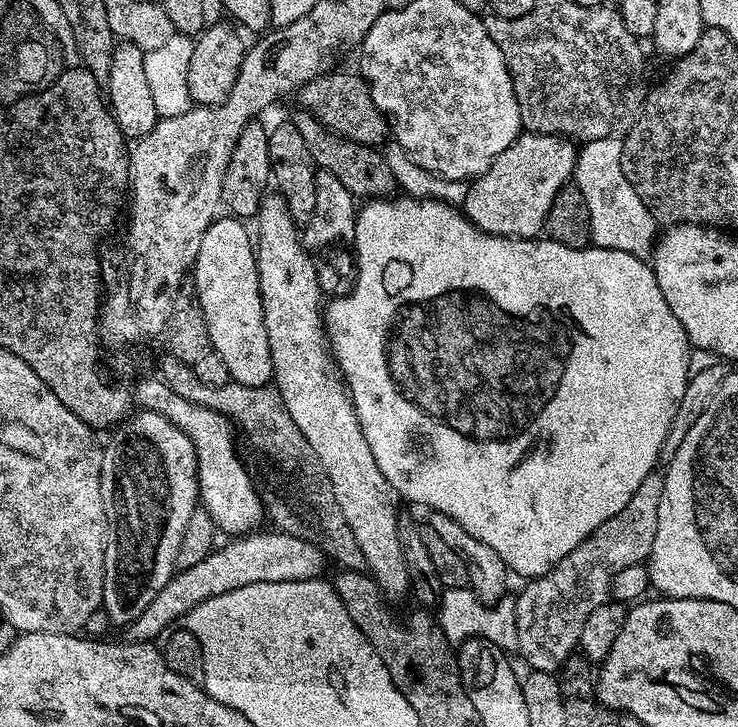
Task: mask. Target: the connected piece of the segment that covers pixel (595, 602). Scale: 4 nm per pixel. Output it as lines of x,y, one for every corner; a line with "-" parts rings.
656,470
642,478
642,486
634,490
634,498
630,498
614,518
602,522
594,534
574,546
574,550
544,576
529,579
520,597
515,597
516,648
524,655
531,671
559,673
569,656
577,651
586,618
590,618
598,606
609,603
618,570
647,561
654,546
654,534
658,534
658,506
662,503
663,485
664,477

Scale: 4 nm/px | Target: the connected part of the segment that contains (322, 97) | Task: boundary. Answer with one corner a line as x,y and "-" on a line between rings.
329,70
323,76
314,78
298,89
300,108
311,112
316,119
321,120
333,133
347,136
349,140
359,144
380,146
384,139
390,136
390,121
380,112
374,98
368,89
363,75
351,76
348,72

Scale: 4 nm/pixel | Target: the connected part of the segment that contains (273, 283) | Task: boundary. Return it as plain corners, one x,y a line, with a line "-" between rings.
265,195
260,203
259,220
260,240
258,236
254,247
266,322
266,338
272,351
274,386
282,394
282,402
286,402
290,418
294,418
298,430
302,430
302,434
305,435
306,442
310,442
322,470
326,470
326,478
330,478
330,486
334,486
334,499
338,501
342,514
346,514
346,523
355,536
362,556
366,558
367,571
372,579
384,591
385,597
407,597
410,592
410,574
406,558
402,558
402,545
398,542
398,497
393,492
390,482
386,482
382,470
378,470
378,462
374,462
374,453
370,450
370,442
366,442
366,434
362,434
360,419
352,404
347,383
341,379
339,367
330,351
322,300
320,304
320,276
316,273
315,264
317,261
306,251
298,225
288,215
288,206
283,196

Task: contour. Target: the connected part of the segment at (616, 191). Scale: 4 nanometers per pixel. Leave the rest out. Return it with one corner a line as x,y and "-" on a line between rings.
607,136
589,140
579,149
576,158
574,183
586,198
586,206
592,219
591,243
597,248
622,250
647,261
653,255
658,239
657,217
642,202
638,190
626,178
622,170
623,139

